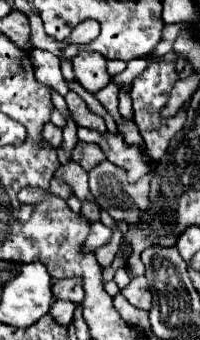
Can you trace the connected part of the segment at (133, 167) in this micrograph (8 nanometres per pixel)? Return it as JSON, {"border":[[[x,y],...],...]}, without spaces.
{"border":[[[79,127],[77,135],[79,135],[79,141],[83,141],[83,143],[97,143],[111,163],[127,169],[131,183],[135,183],[139,177],[149,173],[145,155],[139,151],[139,147],[125,145],[121,135],[111,135],[111,133],[101,135],[87,127]]]}

